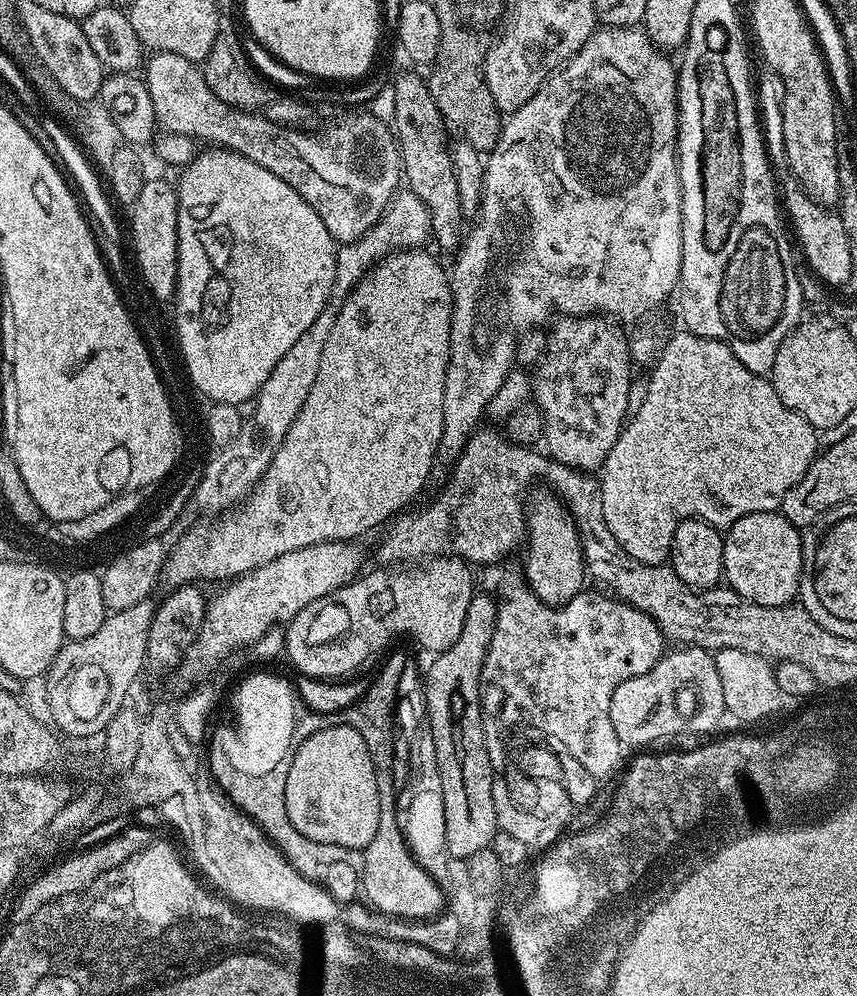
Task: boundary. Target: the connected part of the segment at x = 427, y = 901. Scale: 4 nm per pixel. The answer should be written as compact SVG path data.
M392 812L392 824L388 828L377 827L374 837L363 851L364 866L361 889L363 895L383 915L401 916L404 919L427 919L435 917L444 906L444 893L432 877L412 857L403 827L400 812Z

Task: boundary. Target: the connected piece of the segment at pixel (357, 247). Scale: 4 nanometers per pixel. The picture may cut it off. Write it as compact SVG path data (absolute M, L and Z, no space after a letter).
M411 190L397 191L386 206L381 218L364 236L351 243L345 243L336 249L336 286L335 291L347 294L379 264L385 256L392 255L397 250L416 250L429 243L432 235L430 214L422 202Z

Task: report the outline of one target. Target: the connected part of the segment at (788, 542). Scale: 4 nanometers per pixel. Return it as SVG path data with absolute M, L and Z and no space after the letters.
M779 511L759 512L738 518L738 522L731 524L723 533L723 538L723 579L727 587L758 606L782 606L797 599L800 590L800 571L804 569L804 541L801 529L792 525Z

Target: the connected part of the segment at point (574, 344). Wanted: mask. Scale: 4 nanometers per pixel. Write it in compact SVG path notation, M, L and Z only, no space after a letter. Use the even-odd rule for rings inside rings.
M593 314L591 316L566 316L559 317L560 325L550 332L547 337L546 351L538 364L534 368L536 377L532 380L532 394L531 399L535 401L536 405L540 407L541 414L544 415L544 432L543 439L548 442L547 451L550 453L552 459L558 463L564 463L567 468L579 468L581 472L595 473L597 470L603 469L606 458L610 454L610 450L614 446L614 442L618 442L620 437L620 430L626 423L627 399L630 395L631 384L634 379L634 361L632 359L632 350L630 347L629 337L624 337L624 332L619 328L621 325L615 319L609 318L604 314Z

